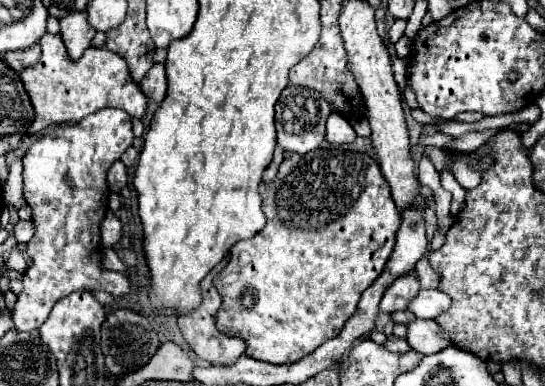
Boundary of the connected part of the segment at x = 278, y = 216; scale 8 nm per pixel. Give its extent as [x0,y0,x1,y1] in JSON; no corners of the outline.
[213,149,401,363]

